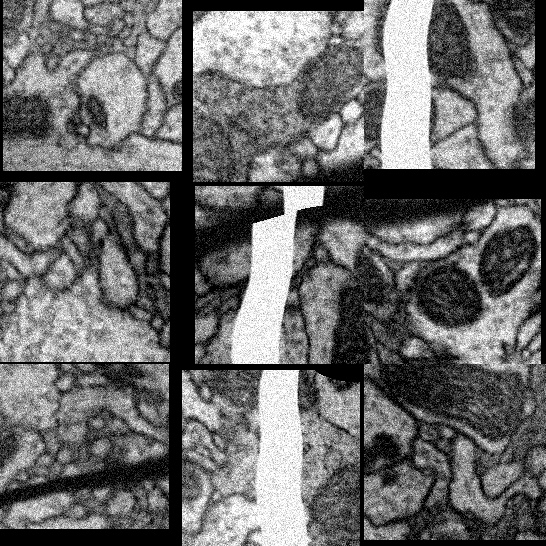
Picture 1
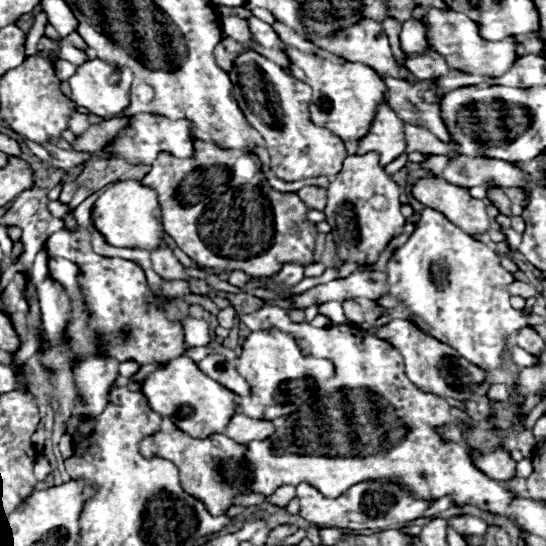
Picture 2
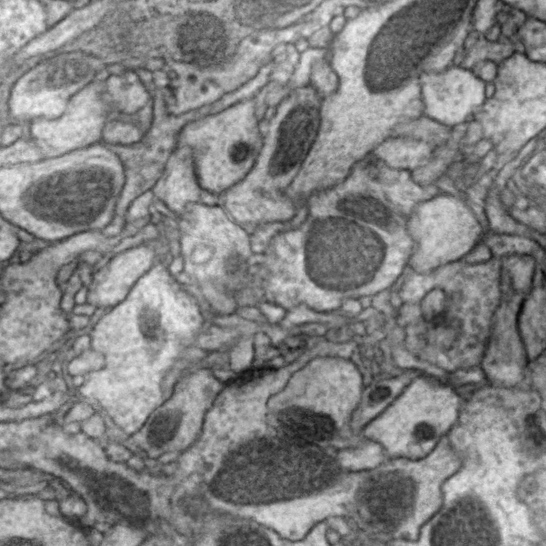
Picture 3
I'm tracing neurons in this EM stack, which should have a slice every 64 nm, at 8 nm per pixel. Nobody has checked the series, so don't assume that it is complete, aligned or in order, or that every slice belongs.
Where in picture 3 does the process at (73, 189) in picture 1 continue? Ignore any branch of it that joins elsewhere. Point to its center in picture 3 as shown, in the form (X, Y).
(444, 229)

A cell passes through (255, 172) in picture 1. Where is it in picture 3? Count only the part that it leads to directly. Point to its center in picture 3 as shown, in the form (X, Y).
(226, 145)

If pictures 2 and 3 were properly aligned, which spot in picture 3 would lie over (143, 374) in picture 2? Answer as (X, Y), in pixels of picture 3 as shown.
(462, 387)

